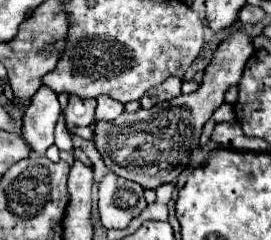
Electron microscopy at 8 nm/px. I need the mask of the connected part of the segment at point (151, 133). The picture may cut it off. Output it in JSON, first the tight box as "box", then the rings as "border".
{"box":[93,31,253,189],"border":[[[233,31],[231,37],[227,41],[223,41],[217,51],[215,57],[211,61],[211,65],[207,65],[205,69],[205,77],[201,87],[191,93],[191,95],[179,95],[171,101],[165,103],[157,103],[151,109],[139,109],[135,113],[121,113],[117,119],[105,123],[105,121],[97,121],[95,129],[93,129],[93,143],[97,147],[97,151],[101,153],[103,163],[115,173],[121,175],[129,181],[139,183],[143,189],[157,189],[163,183],[169,183],[173,179],[177,179],[183,171],[183,167],[189,165],[191,161],[191,153],[199,147],[199,137],[203,131],[203,125],[211,119],[213,111],[223,103],[223,93],[231,87],[237,85],[241,75],[243,75],[243,67],[247,63],[247,59],[253,55],[253,41],[245,31]]]}

